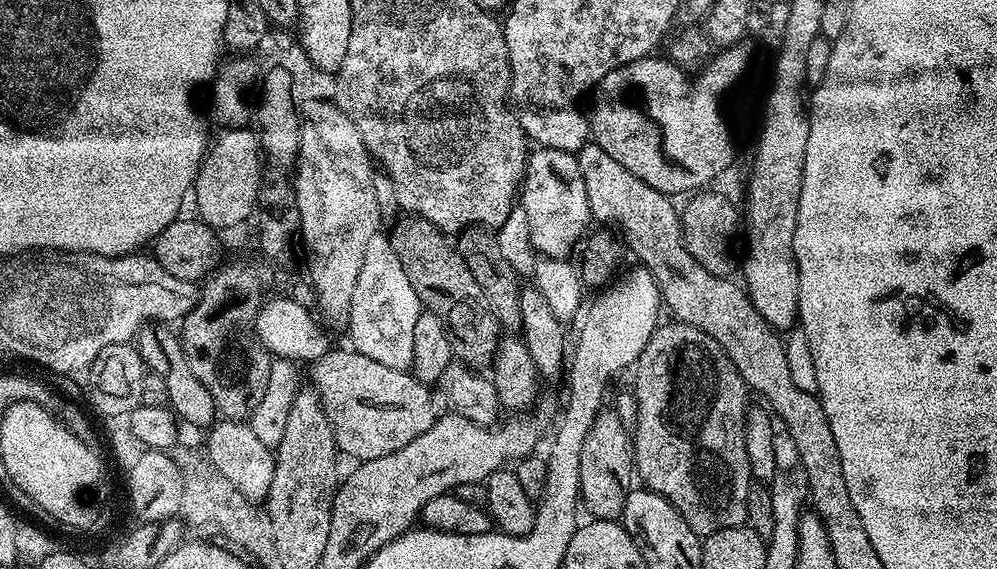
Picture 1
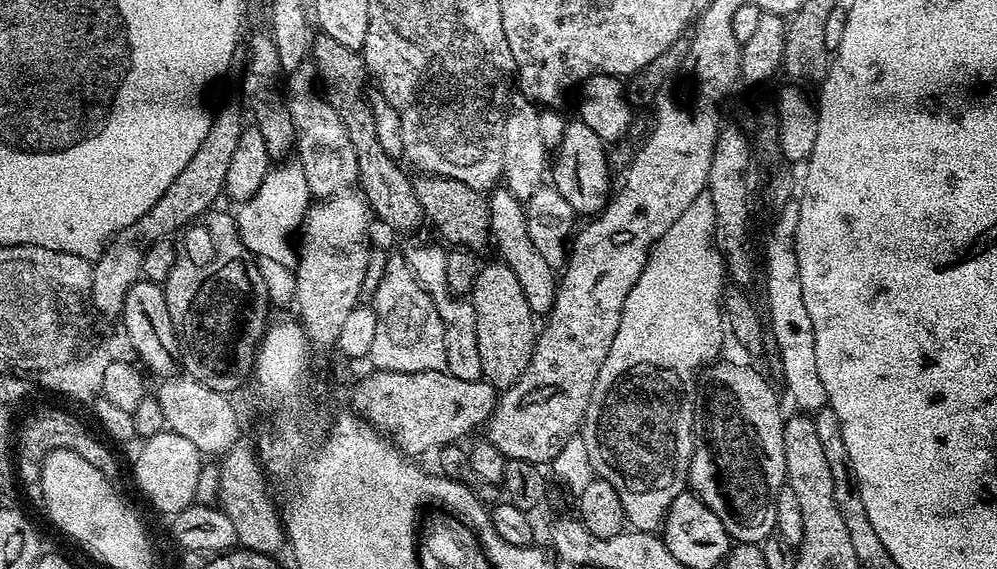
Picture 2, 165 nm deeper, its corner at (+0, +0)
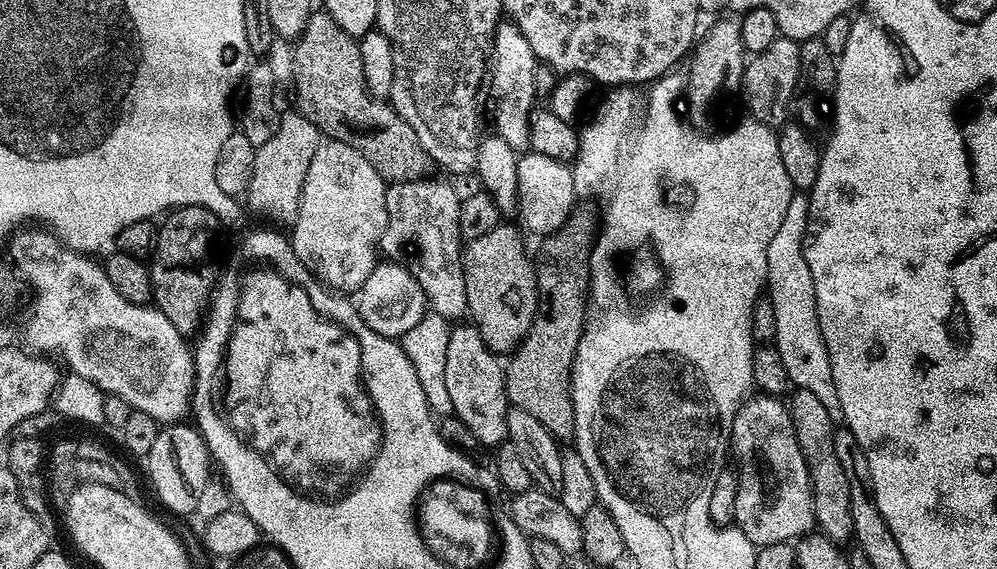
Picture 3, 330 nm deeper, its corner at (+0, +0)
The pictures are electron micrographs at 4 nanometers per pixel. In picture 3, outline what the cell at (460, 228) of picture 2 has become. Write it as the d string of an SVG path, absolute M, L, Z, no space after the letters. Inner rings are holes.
M323 10L313 11L306 22L305 29L302 30L300 36L295 41L296 49L292 52L292 72L296 75L296 104L295 107L299 113L304 115L317 127L317 130L329 140L337 140L346 146L354 146L354 150L358 150L358 154L362 154L362 158L366 158L366 162L370 162L370 166L374 166L374 170L378 170L378 174L388 184L401 184L407 180L423 180L429 175L430 161L426 150L422 146L422 142L418 142L418 134L414 134L414 126L410 126L410 122L406 122L406 118L402 118L392 107L387 99L377 98L369 92L366 86L366 78L362 74L362 54L360 53L360 45L357 37L346 34L346 30L342 30L342 26L338 26L338 22L334 22L334 18L330 18L330 14Z

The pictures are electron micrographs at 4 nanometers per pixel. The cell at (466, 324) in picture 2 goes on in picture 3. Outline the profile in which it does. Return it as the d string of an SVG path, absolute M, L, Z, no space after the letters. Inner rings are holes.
M432 179L407 180L401 184L387 185L386 230L382 234L378 248L383 255L384 252L388 255L385 257L389 261L410 262L411 270L416 275L417 282L422 286L431 311L437 316L443 316L449 322L456 322L468 311L462 241L458 230L458 214L462 196L461 193L456 193L446 181Z

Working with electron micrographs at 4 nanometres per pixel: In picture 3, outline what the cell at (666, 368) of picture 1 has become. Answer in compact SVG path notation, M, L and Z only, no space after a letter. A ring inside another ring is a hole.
M756 394L741 403L732 427L730 456L736 459L738 473L734 524L752 544L796 542L816 528L810 474L783 399Z

